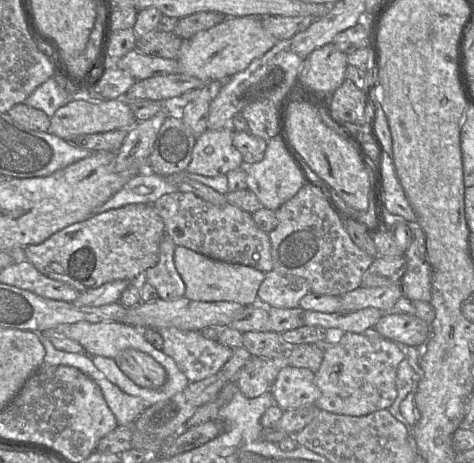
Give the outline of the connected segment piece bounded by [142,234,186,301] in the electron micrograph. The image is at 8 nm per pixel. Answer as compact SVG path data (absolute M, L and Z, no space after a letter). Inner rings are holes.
M164 234L160 243L158 263L144 273L142 281L151 284L160 299L172 301L184 297L185 283L174 264L174 252L177 245L168 234Z

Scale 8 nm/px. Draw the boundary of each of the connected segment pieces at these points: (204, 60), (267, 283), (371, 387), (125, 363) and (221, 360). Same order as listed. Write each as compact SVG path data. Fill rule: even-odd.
M261 16L227 17L223 22L184 40L176 59L180 73L204 81L225 81L246 69L254 59L263 56L278 41L263 28Z
M273 269L265 274L258 289L258 304L267 308L295 308L309 292L310 286L306 279Z
M374 329L365 333L341 333L337 342L323 345L323 360L315 373L319 410L348 416L365 416L388 409L397 397L396 375L405 354Z
M125 349L113 359L118 368L136 385L158 389L166 382L165 369L150 355L136 349Z
M159 328L156 331L163 338L161 351L171 357L188 381L197 382L217 373L231 358L233 349L220 344L218 341L209 340L199 331L179 330L177 328Z

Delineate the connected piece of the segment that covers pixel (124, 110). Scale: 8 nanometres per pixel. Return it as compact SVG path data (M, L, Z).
M123 98L73 100L57 109L50 120L49 132L68 142L83 134L103 133L119 129L128 130L137 122L129 104Z

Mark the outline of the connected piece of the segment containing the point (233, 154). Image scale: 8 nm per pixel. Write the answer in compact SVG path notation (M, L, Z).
M207 129L196 137L192 159L187 167L189 173L214 177L244 166L239 150L232 143L233 129Z

